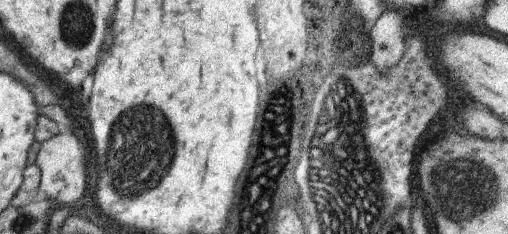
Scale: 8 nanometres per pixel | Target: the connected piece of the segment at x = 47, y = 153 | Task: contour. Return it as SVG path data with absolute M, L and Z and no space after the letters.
M64 130L42 142L38 151L36 166L40 169L40 196L53 200L56 204L74 206L88 190L87 149L82 140L70 131Z

